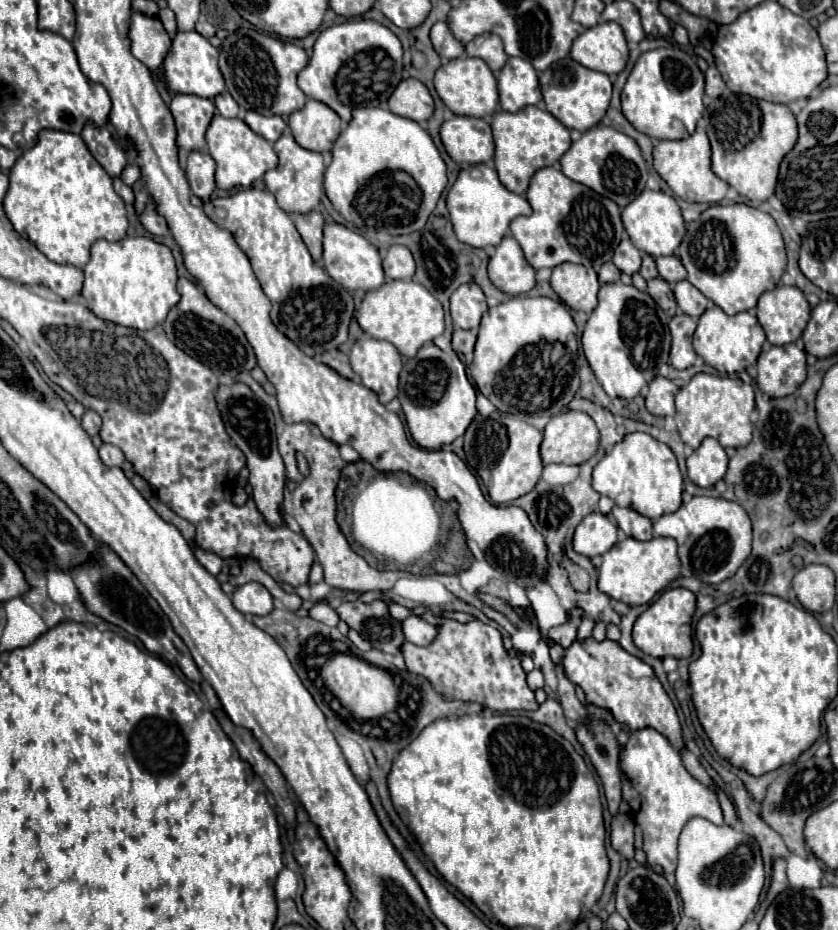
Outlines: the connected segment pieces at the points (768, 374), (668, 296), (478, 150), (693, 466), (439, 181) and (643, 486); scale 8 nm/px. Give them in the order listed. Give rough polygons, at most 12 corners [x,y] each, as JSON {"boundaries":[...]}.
{"boundaries":[[[772,345],[758,357],[756,383],[770,397],[806,379],[806,353]],[[660,277],[648,281],[648,295],[674,317],[672,285]],[[454,115],[440,139],[456,163],[494,157],[484,119]],[[708,437],[686,459],[692,483],[714,487],[728,469],[724,447]],[[358,107],[324,191],[360,231],[420,231],[446,165],[412,119]],[[628,433],[592,487],[648,519],[682,505],[674,453]]]}

